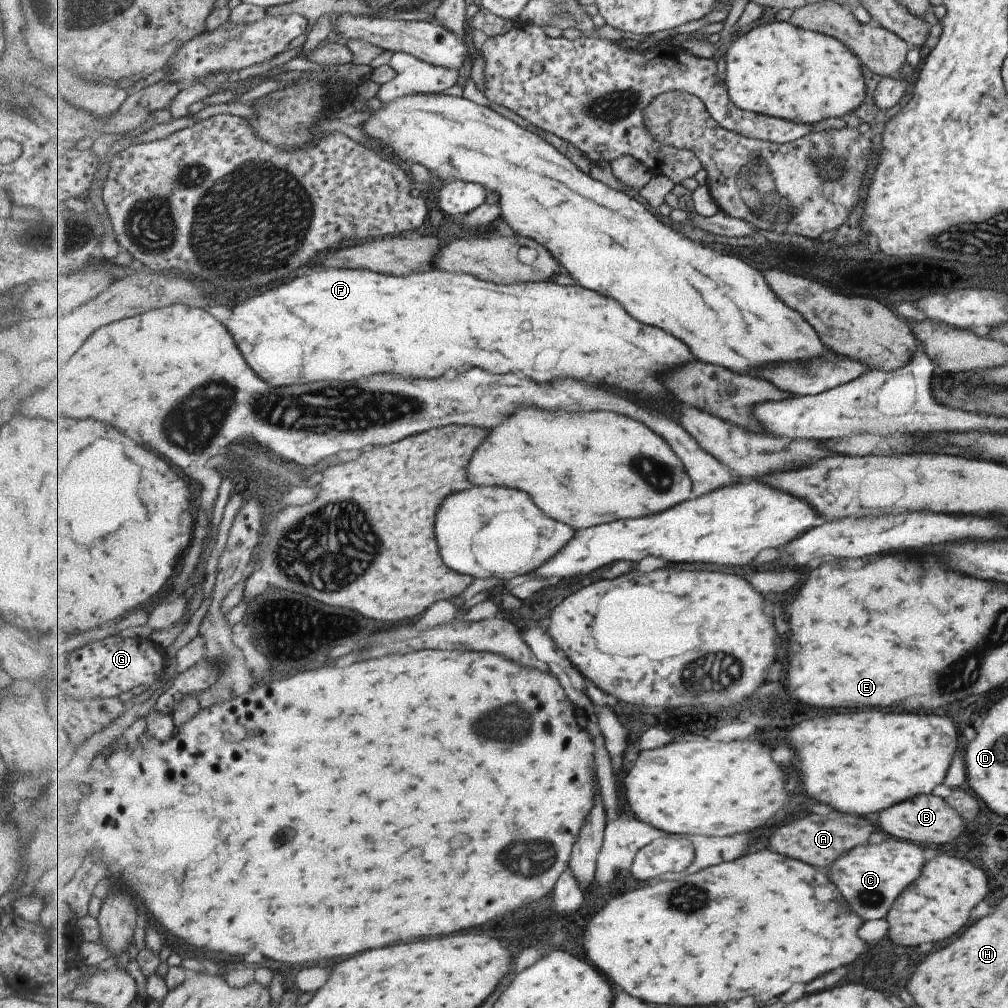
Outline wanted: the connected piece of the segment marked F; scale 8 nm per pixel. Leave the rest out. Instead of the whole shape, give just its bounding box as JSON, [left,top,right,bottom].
[225,268,696,398]

